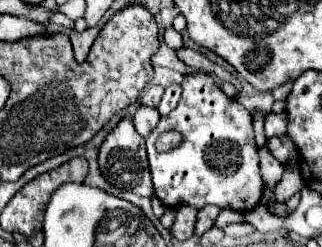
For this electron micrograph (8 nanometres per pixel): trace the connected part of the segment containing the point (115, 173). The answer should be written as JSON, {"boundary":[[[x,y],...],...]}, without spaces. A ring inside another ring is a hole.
{"boundary":[[[126,116],[118,122],[118,126],[108,134],[108,138],[104,140],[104,144],[100,146],[100,170],[106,176],[106,180],[110,184],[114,184],[120,190],[130,190],[138,196],[152,196],[154,188],[152,188],[152,180],[150,180],[150,172],[148,172],[148,158],[146,158],[146,146],[144,146],[144,138],[136,132],[134,124],[132,124],[132,116]]]}

